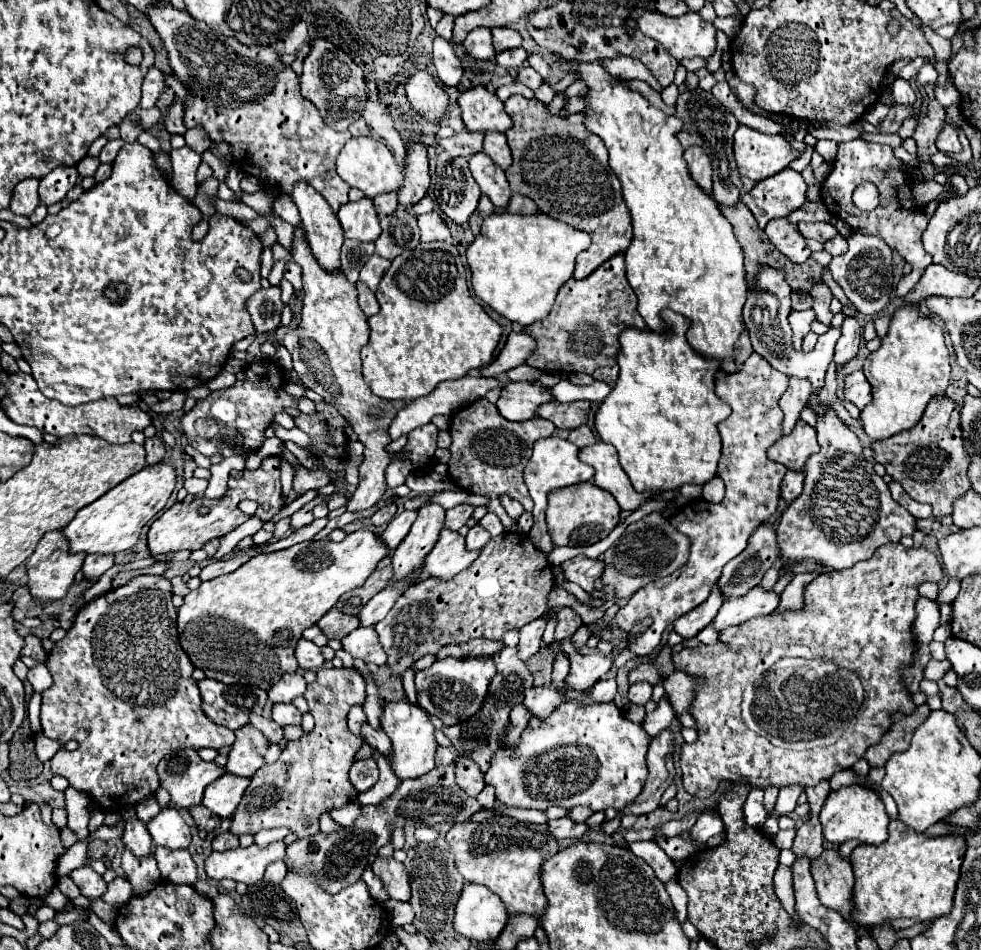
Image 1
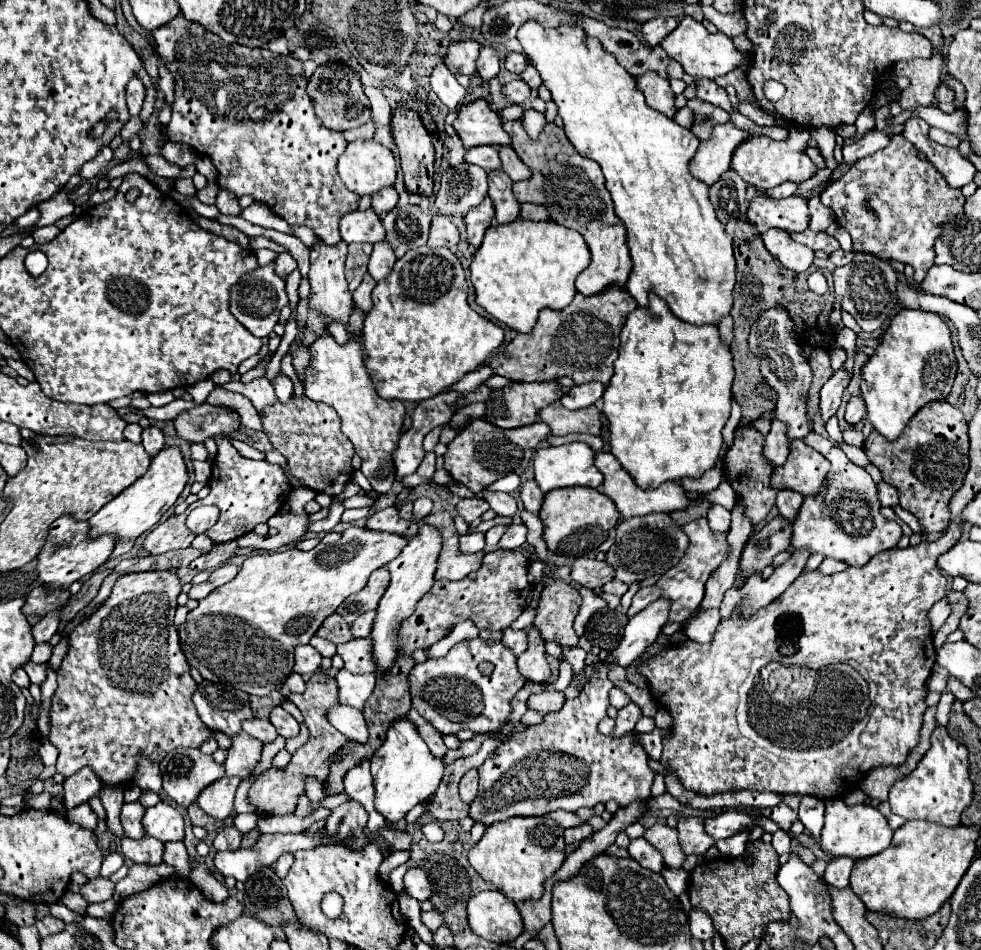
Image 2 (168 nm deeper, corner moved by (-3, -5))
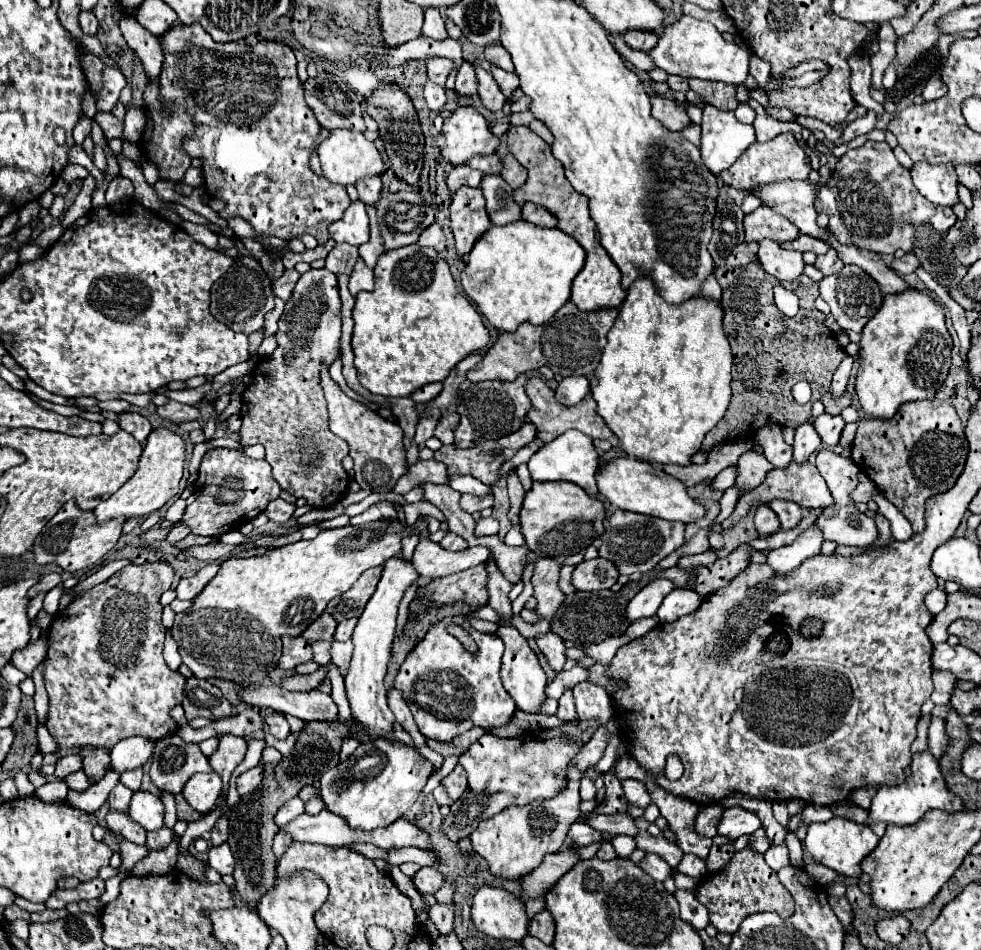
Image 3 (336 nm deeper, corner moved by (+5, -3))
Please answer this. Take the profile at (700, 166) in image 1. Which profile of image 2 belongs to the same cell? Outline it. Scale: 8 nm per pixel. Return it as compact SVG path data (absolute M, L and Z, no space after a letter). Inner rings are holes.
M732 122L716 124L712 136L704 140L690 164L692 176L712 186L728 168L736 146L746 142L750 132L736 128Z

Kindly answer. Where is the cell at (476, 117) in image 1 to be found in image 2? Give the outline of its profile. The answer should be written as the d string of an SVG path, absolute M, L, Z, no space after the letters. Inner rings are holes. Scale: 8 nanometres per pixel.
M486 100L462 104L452 128L460 136L464 148L510 146L510 136L504 132L500 116Z

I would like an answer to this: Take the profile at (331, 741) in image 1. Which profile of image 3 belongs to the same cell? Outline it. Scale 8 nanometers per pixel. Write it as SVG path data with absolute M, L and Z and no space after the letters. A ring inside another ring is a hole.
M256 766L236 780L236 788L238 788L240 796L244 796L244 794L252 794L252 790L260 790L260 782L264 782L264 770L260 770L260 766Z

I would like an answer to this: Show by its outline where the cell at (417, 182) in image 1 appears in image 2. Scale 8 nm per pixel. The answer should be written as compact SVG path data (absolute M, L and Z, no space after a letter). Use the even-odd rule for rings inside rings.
M400 104L392 112L390 126L392 126L394 144L396 144L398 154L400 154L400 166L402 166L402 172L404 172L408 192L430 196L432 194L432 174L434 174L434 144L432 144L428 130L424 128L420 116L404 104Z

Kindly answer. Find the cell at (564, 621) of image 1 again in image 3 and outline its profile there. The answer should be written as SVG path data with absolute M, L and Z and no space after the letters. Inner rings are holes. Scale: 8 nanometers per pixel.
M538 558L536 560L536 570L532 576L534 584L534 598L536 598L536 608L534 610L524 610L522 618L530 624L536 624L540 620L552 622L556 616L556 610L564 604L564 594L558 590L558 572L560 572L560 562L556 558Z

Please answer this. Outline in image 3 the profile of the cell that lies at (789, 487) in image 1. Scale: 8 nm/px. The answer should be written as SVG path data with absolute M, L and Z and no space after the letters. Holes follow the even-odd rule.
M772 500L768 504L780 518L780 524L784 530L788 528L794 528L800 520L802 520L802 510L800 506L796 506L794 502L784 502L784 500Z

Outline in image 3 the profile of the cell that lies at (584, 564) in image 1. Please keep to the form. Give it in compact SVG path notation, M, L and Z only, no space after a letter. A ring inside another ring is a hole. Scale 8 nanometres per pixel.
M594 558L594 560L584 560L574 568L572 574L572 584L578 590L604 590L612 588L618 580L618 570L612 562L604 558Z

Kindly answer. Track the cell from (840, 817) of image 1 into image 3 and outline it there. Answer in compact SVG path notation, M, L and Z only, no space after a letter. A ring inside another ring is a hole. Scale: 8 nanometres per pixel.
M830 818L828 822L822 824L810 824L808 826L808 836L804 840L806 852L820 864L836 870L838 874L844 876L858 876L860 874L860 862L864 856L868 856L876 846L878 846L878 836L870 830L866 824L858 824L848 818Z

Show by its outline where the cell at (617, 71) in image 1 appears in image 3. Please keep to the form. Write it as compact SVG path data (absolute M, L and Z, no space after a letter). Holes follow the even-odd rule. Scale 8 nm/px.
M652 94L650 96L652 100L652 116L656 120L660 120L668 130L682 130L684 126L690 124L690 118L688 114L678 108L668 96L660 96L660 94Z

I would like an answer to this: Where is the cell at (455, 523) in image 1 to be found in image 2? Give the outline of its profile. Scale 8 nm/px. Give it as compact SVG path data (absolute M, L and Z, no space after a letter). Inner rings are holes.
M466 498L466 500L458 502L456 514L460 514L466 522L472 522L472 520L480 518L488 508L490 508L488 502L482 498Z

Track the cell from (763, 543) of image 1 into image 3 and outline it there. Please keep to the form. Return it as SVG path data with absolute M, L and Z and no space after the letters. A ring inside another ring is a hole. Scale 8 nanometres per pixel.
M760 504L760 506L758 506L754 522L756 522L756 530L758 530L758 534L760 534L762 538L772 536L772 534L778 532L778 528L780 528L780 520L778 520L778 516L770 510L768 504Z

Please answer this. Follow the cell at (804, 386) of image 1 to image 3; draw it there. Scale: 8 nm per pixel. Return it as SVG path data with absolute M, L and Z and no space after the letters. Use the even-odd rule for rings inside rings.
M748 450L740 456L738 464L736 464L736 488L742 490L742 494L754 490L758 484L764 482L766 472L772 470L774 466L764 458L762 452L756 450Z

